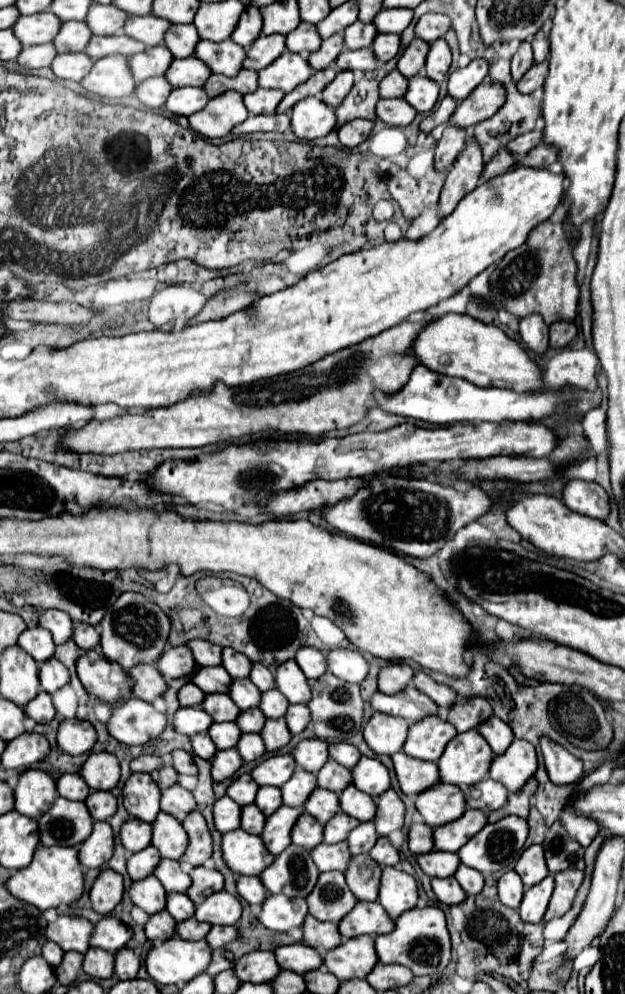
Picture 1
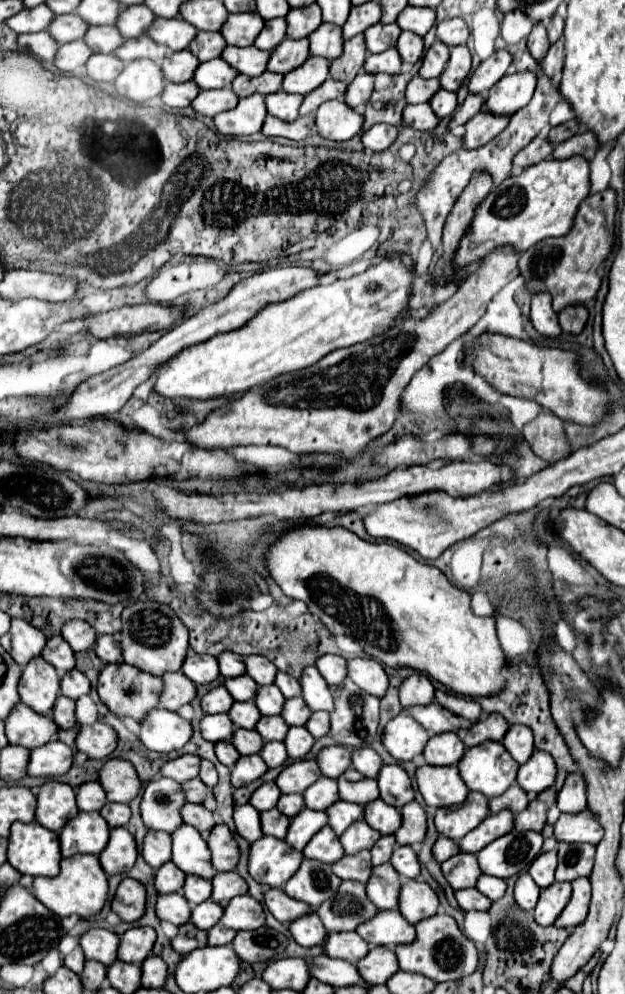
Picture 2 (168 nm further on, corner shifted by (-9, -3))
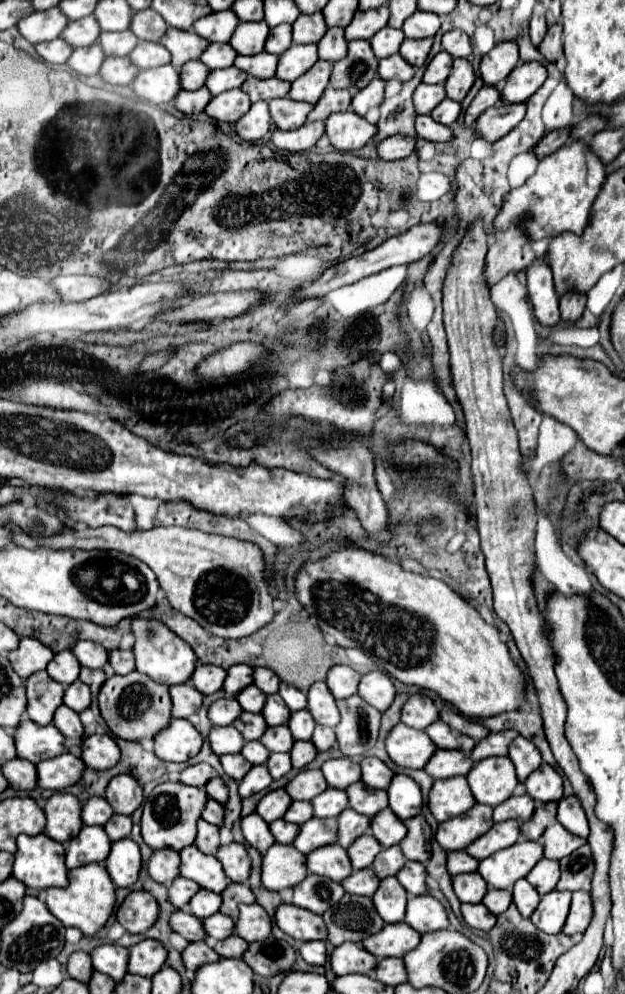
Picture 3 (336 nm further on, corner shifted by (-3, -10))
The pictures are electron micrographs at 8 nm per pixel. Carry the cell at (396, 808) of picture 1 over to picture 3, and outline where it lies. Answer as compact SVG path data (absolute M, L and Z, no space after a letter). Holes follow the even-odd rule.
M416 815L408 821L404 821L408 827L408 835L404 837L404 841L400 843L406 859L410 861L420 861L426 863L430 859L430 849L426 843L426 835L424 835L424 817Z

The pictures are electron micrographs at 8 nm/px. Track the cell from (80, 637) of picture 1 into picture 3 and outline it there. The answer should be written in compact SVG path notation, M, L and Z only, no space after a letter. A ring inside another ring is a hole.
M124 649L110 651L110 665L118 675L126 675L136 669L136 661L132 657L132 651L124 651Z

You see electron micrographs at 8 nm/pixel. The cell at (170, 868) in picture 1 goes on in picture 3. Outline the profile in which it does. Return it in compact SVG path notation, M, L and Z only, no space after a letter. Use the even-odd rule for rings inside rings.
M200 889L192 901L190 901L190 911L198 917L198 919L206 919L210 917L212 913L218 913L220 911L220 895L218 893L212 893L212 891L206 891L206 889Z

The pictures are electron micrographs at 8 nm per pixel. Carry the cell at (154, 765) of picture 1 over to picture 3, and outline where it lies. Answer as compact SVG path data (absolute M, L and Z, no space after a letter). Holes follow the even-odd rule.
M198 763L194 767L188 767L180 773L180 781L184 781L186 785L206 785L212 777L216 775L216 771L208 765L208 763Z

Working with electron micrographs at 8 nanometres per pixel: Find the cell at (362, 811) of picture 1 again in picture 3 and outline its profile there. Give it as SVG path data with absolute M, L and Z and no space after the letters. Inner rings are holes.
M384 809L376 817L372 817L370 829L382 847L398 845L408 833L406 825L394 813L390 813L390 809Z

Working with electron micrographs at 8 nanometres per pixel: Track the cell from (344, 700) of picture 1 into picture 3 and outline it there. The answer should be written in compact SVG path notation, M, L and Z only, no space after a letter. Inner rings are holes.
M360 695L338 701L342 721L338 723L336 739L346 757L360 757L376 745L380 729L380 711L368 705Z

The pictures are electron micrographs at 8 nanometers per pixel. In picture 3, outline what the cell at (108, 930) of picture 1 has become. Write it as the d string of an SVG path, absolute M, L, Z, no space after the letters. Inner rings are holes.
M146 939L130 947L128 971L142 977L154 977L160 969L166 967L166 957L168 957L168 951L160 941Z

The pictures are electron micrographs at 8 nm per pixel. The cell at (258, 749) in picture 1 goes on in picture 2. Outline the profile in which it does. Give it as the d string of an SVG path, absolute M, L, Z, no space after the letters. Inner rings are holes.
M264 742L260 756L262 756L262 760L266 762L268 768L282 766L288 760L288 754L286 754L286 748L284 748L282 742Z

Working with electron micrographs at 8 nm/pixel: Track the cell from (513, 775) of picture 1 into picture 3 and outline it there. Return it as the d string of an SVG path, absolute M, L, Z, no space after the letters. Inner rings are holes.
M542 763L542 767L536 769L536 773L532 773L524 781L524 785L528 789L528 795L536 801L542 801L542 803L560 801L564 797L562 777L548 763Z

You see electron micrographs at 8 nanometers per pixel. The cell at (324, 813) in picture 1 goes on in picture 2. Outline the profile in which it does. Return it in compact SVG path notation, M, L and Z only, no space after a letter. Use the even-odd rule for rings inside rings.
M338 800L334 802L334 806L330 806L326 810L328 814L328 824L330 828L340 836L352 822L360 820L364 814L364 808L354 804L354 802L346 802L346 800Z

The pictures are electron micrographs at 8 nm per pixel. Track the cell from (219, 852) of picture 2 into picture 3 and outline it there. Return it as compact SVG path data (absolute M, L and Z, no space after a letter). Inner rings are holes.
M240 843L222 845L218 849L216 857L222 863L224 873L228 875L230 881L234 881L234 883L248 883L252 861L250 861L248 851L246 851L244 845L240 845Z

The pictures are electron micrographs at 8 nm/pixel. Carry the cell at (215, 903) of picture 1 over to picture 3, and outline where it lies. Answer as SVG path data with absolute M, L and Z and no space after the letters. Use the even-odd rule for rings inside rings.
M240 905L240 917L236 919L236 935L252 941L264 941L272 933L272 917L260 905Z

